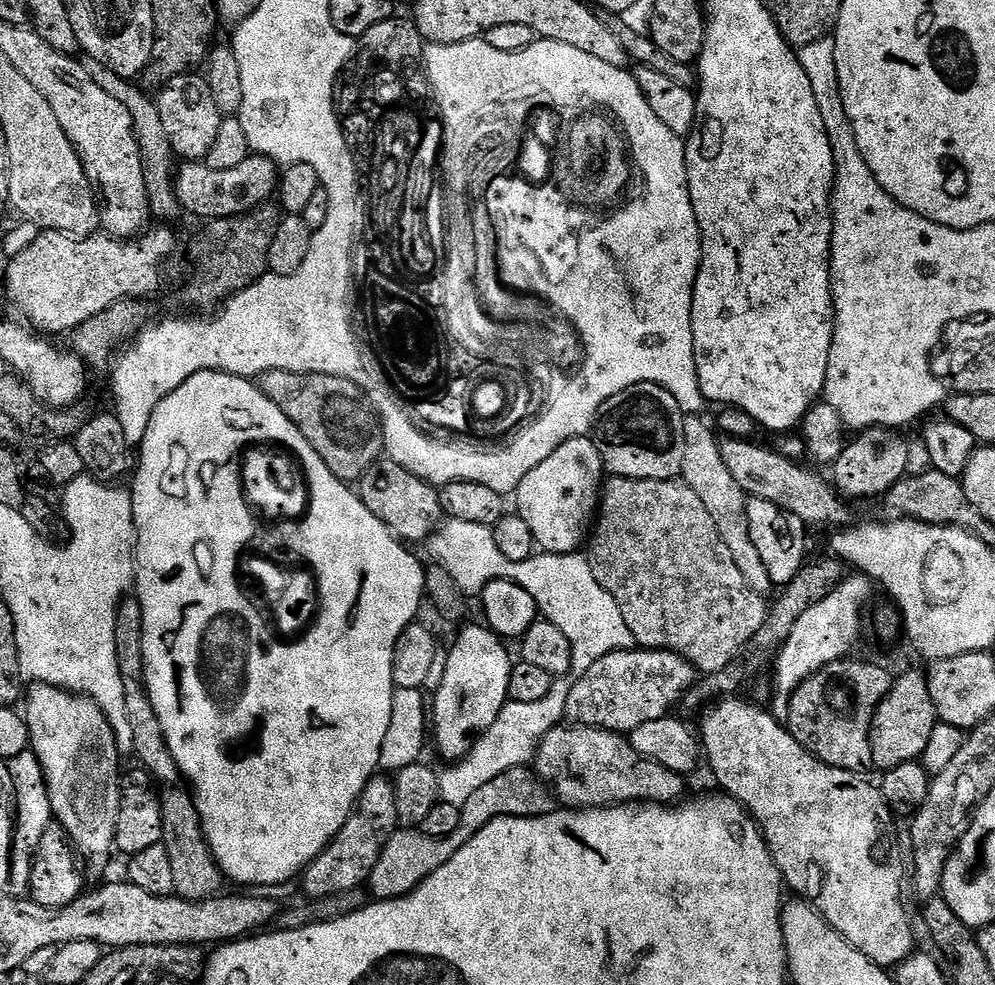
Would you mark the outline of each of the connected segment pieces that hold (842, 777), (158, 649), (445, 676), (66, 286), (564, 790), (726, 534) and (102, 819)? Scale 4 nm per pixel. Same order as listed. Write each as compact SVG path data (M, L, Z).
M744 698L717 700L699 717L701 720L700 728L698 727L698 740L702 745L706 764L708 760L717 782L720 783L719 791L738 801L744 807L744 811L755 820L756 825L760 828L760 833L764 835L764 840L768 844L770 854L778 866L780 879L784 881L785 885L791 891L793 888L796 891L793 893L797 897L807 900L835 932L842 934L842 938L846 938L846 942L850 946L854 946L862 954L866 954L866 958L870 958L881 968L895 969L897 964L901 964L907 956L912 955L914 945L912 945L912 924L908 921L908 912L904 909L903 902L900 901L900 860L896 857L896 824L892 821L894 812L885 804L881 789L875 783L872 785L870 781L864 780L868 778L861 773L847 772L814 758L788 733L787 727L781 721L774 719L767 707L759 708L756 704L747 704L746 701L740 699Z
M199 372L178 390L171 392L154 410L152 417L148 419L146 434L142 442L138 445L140 452L140 465L135 465L134 472L137 472L136 481L130 484L132 493L132 509L134 510L134 522L136 523L136 583L134 585L134 596L140 606L140 637L142 638L142 658L144 659L144 685L148 688L148 697L154 706L154 714L162 726L162 734L166 738L166 746L174 758L174 762L180 768L180 775L186 781L190 789L190 795L196 803L196 810L200 815L200 825L204 827L204 839L212 847L214 858L218 862L221 873L228 876L236 884L253 884L253 889L264 890L267 884L284 884L287 880L292 880L301 875L308 867L314 857L320 855L320 851L327 846L342 830L342 826L348 821L348 815L356 807L358 798L372 777L377 775L380 768L380 751L382 741L386 738L386 729L390 727L390 706L392 705L392 694L394 685L392 683L392 667L394 666L394 646L402 634L417 619L420 612L420 603L423 605L426 600L424 591L425 565L420 565L420 560L412 552L407 552L405 545L397 540L396 535L388 529L381 520L374 518L370 510L360 501L359 495L352 492L347 483L339 480L322 462L318 450L302 438L302 430L266 398L266 394L251 379L242 376L231 376L229 372Z
M483 623L467 624L459 629L460 637L453 642L448 661L445 664L443 661L440 685L436 688L436 697L430 700L430 740L436 743L437 750L448 762L464 757L480 735L494 726L494 718L498 718L509 701L510 670L514 660L504 649L505 641Z
M168 226L149 227L135 238L93 234L83 238L41 231L17 256L7 261L4 288L20 307L19 315L37 333L71 333L82 322L102 314L120 300L152 296L164 284L164 267L176 252L176 236Z
M581 724L550 730L550 734L546 734L546 738L536 751L534 771L548 785L551 795L559 803L561 800L564 803L561 805L568 810L615 808L618 804L643 803L672 806L681 799L679 796L684 792L685 777L681 773L671 772L658 762L642 758L634 750L631 741L621 733L607 732L601 728L587 728Z
M688 414L684 417L684 471L682 479L685 484L690 486L690 490L694 490L694 494L698 494L698 498L702 498L706 510L710 510L710 518L714 518L714 526L722 538L722 542L726 542L726 550L730 550L730 554L734 558L734 566L738 566L738 570L742 570L742 578L746 578L746 582L756 592L768 594L768 591L773 591L774 585L770 582L770 574L762 563L762 557L758 555L758 549L754 546L754 542L750 542L749 497L745 496L742 486L738 486L738 482L734 482L734 474L730 474L730 470L726 470L726 462L722 462L717 433L714 428L714 433L712 433L711 426L703 420L704 418L700 414Z
M32 684L27 689L26 695L22 700L22 715L24 721L28 723L28 742L30 751L40 760L40 770L44 774L44 787L48 789L48 801L52 807L52 814L55 823L66 830L69 840L72 841L77 853L81 857L84 856L104 856L109 851L113 851L116 842L116 827L118 826L118 810L120 809L120 777L122 775L122 767L120 768L120 759L122 754L116 747L116 735L114 735L112 727L108 719L98 705L90 699L89 696L78 696L74 692L65 692L62 688L55 688L49 684Z

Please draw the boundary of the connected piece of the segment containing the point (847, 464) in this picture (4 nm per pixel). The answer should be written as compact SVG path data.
M865 428L853 444L845 443L842 454L830 468L830 480L836 491L849 501L883 497L888 493L909 471L908 448L900 435L891 428Z

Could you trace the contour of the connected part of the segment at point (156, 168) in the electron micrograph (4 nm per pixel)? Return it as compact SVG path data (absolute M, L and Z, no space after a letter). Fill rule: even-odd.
M84 56L82 63L86 74L90 74L90 78L94 78L94 82L98 82L98 86L102 86L102 90L106 90L106 94L110 94L110 98L122 102L122 106L126 106L126 111L130 114L136 141L140 144L140 157L144 163L144 181L146 182L149 213L155 219L157 216L160 219L157 221L160 222L172 222L168 220L178 219L179 216L182 216L182 209L176 193L174 164L172 168L174 153L170 146L170 138L166 138L166 130L162 127L162 114L158 114L155 99L139 83L114 74L114 70L102 66L102 62L98 62L94 58Z

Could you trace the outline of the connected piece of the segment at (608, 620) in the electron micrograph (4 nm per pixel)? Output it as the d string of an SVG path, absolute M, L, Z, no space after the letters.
M453 519L441 523L428 537L426 547L431 559L447 570L465 594L480 594L490 582L509 580L535 596L539 615L558 626L570 642L573 673L590 670L590 666L594 666L598 658L606 658L606 654L637 647L630 626L626 626L626 618L622 618L622 610L618 610L618 602L598 586L587 555L533 554L526 562L510 562L510 558L499 552L489 525Z

